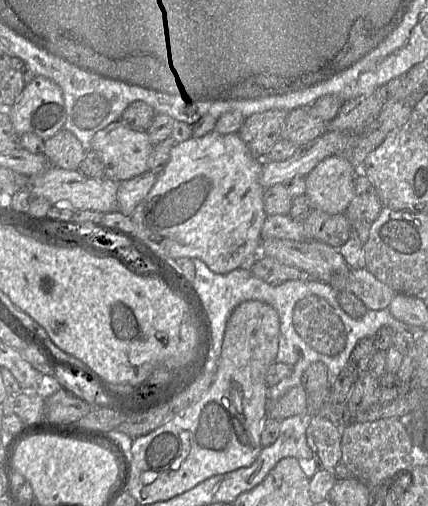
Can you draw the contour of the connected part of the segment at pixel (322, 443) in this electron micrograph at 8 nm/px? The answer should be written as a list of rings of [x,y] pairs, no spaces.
[[[323,416],[311,417],[306,438],[319,468],[333,471],[341,461],[341,435],[340,425]]]

